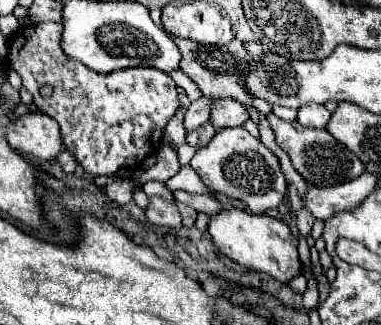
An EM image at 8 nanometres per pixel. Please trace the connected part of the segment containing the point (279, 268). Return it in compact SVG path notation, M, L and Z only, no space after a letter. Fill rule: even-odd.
M231 208L231 210L219 212L209 220L209 234L223 256L255 272L265 272L283 284L287 284L289 280L293 280L303 272L303 266L297 254L299 240L291 234L289 226L283 220L275 220L267 214L255 216L245 210Z

